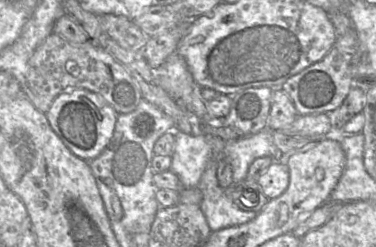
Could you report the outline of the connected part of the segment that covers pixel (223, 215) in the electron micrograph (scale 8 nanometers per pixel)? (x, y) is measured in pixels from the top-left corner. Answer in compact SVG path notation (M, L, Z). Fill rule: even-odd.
M220 187L210 191L199 204L212 231L247 223L257 216L257 212L240 209Z

